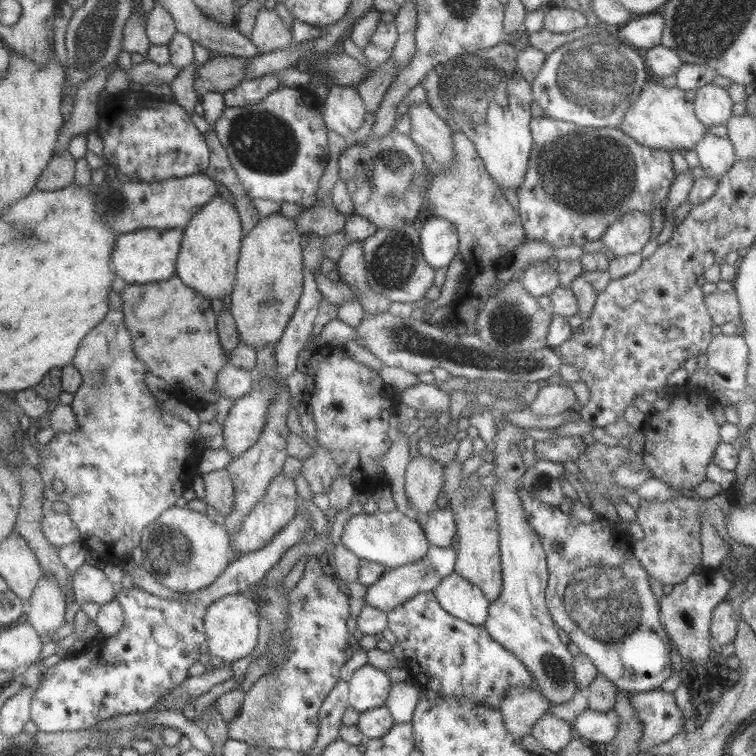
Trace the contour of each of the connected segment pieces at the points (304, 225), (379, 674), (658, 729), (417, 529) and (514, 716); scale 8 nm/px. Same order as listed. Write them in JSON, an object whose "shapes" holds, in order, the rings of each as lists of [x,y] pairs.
{"shapes":[[[[332,194],[326,197],[320,205],[313,205],[312,207],[305,208],[299,216],[295,218],[296,228],[298,232],[302,235],[306,232],[315,232],[320,236],[331,235],[340,231],[344,231],[344,225],[346,222],[346,217],[349,216],[341,213],[334,207],[332,203]]],[[[366,663],[349,680],[349,706],[364,712],[386,704],[392,682],[388,672]]],[[[661,688],[648,692],[630,693],[630,704],[642,727],[639,750],[648,750],[668,742],[683,730],[684,720],[675,694]]],[[[396,509],[391,512],[376,511],[374,514],[353,515],[343,528],[341,543],[361,559],[379,562],[387,570],[417,561],[428,552],[431,545],[426,538],[423,525]]],[[[524,686],[510,687],[499,704],[506,728],[520,738],[531,734],[532,727],[551,707],[542,693]]]]}

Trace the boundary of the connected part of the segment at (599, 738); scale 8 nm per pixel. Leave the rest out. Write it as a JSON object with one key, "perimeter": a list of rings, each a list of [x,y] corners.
{"perimeter":[[[586,708],[572,723],[572,728],[574,734],[577,734],[576,737],[588,739],[592,742],[602,742],[606,745],[612,742],[618,734],[619,716],[614,709],[596,712]]]}

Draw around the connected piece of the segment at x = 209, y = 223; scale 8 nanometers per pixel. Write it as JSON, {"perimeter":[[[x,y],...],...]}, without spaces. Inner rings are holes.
{"perimeter":[[[220,195],[202,207],[184,228],[184,236],[176,265],[176,276],[210,301],[231,294],[237,281],[237,264],[245,233],[237,208]]]}

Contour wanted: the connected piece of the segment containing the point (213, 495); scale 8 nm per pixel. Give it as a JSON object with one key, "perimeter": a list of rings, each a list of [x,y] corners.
{"perimeter":[[[226,469],[203,473],[205,482],[204,502],[218,513],[228,516],[234,508],[235,490],[233,480]]]}

